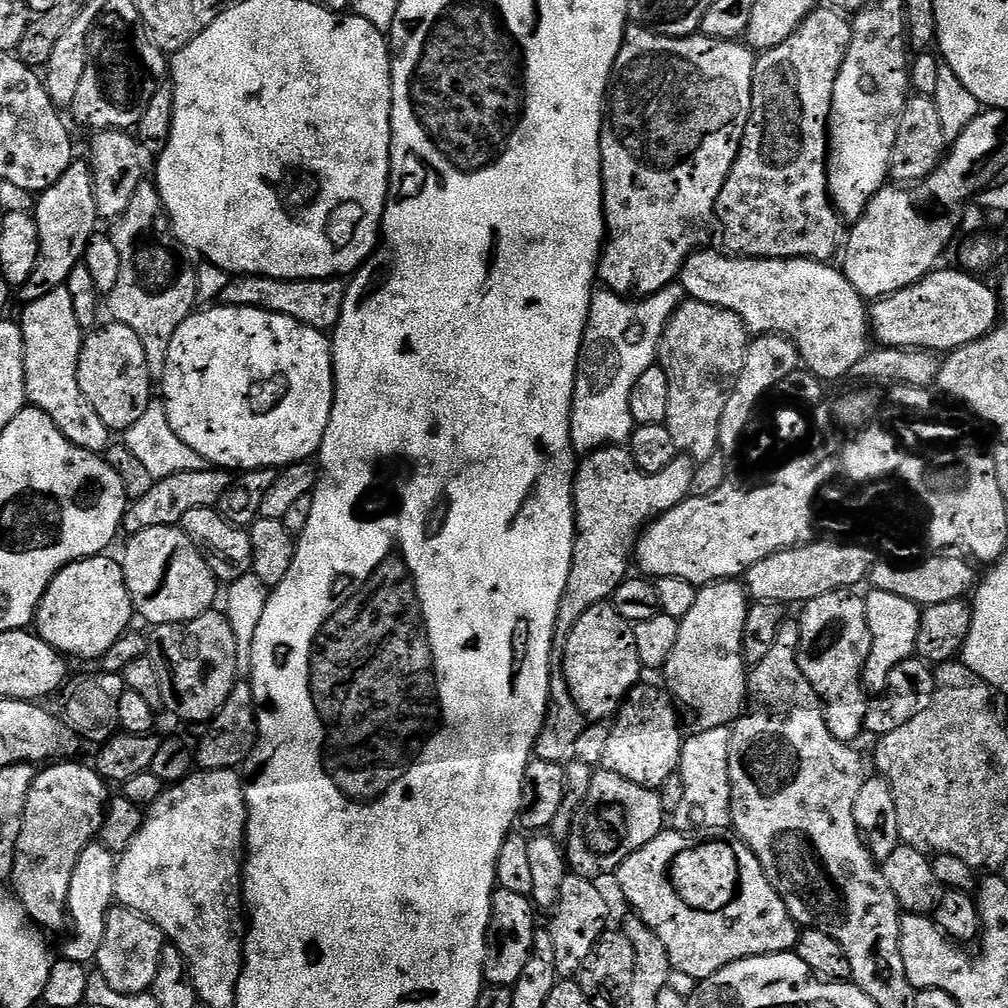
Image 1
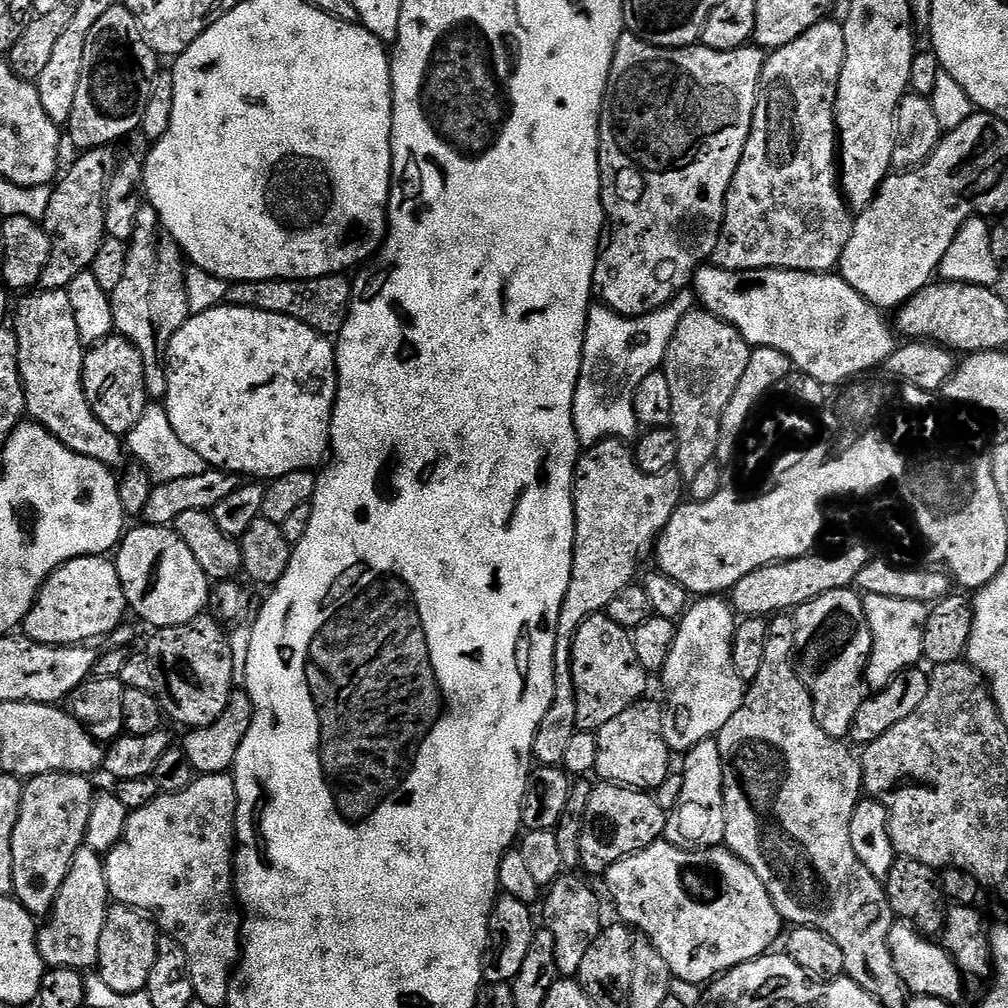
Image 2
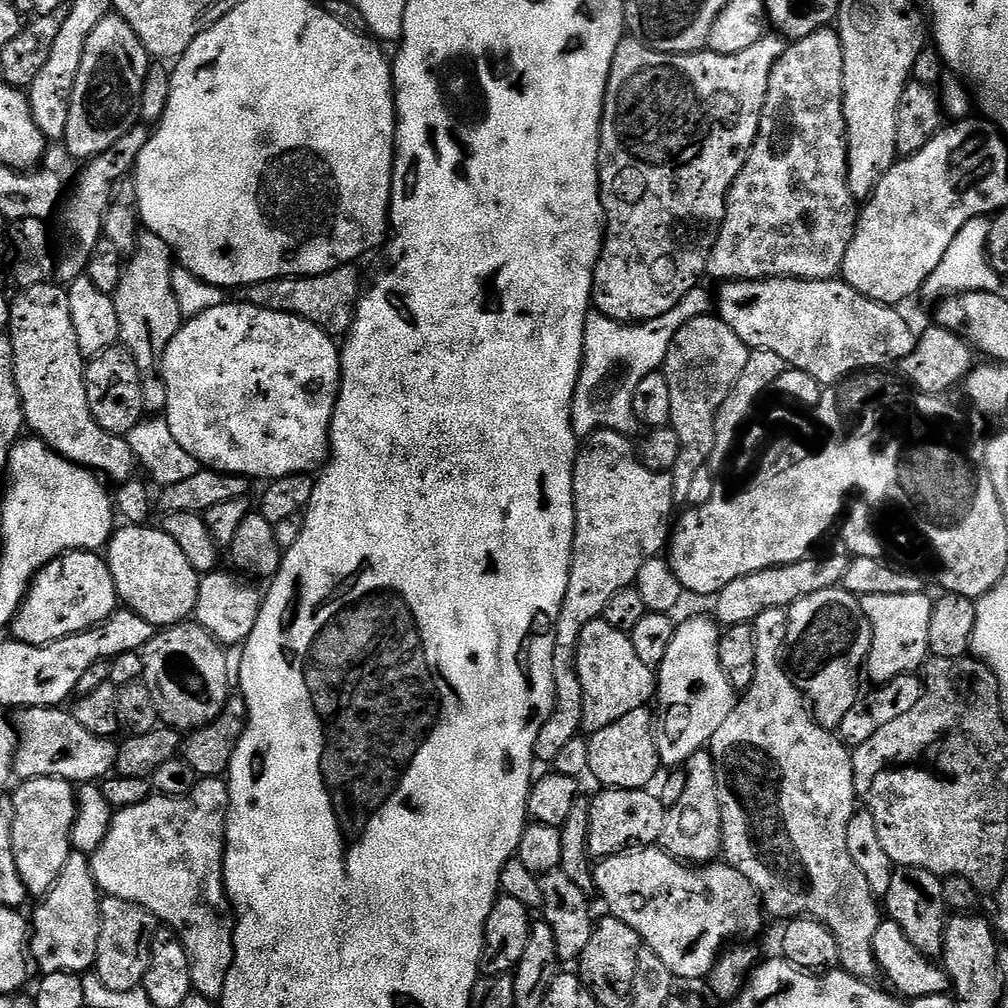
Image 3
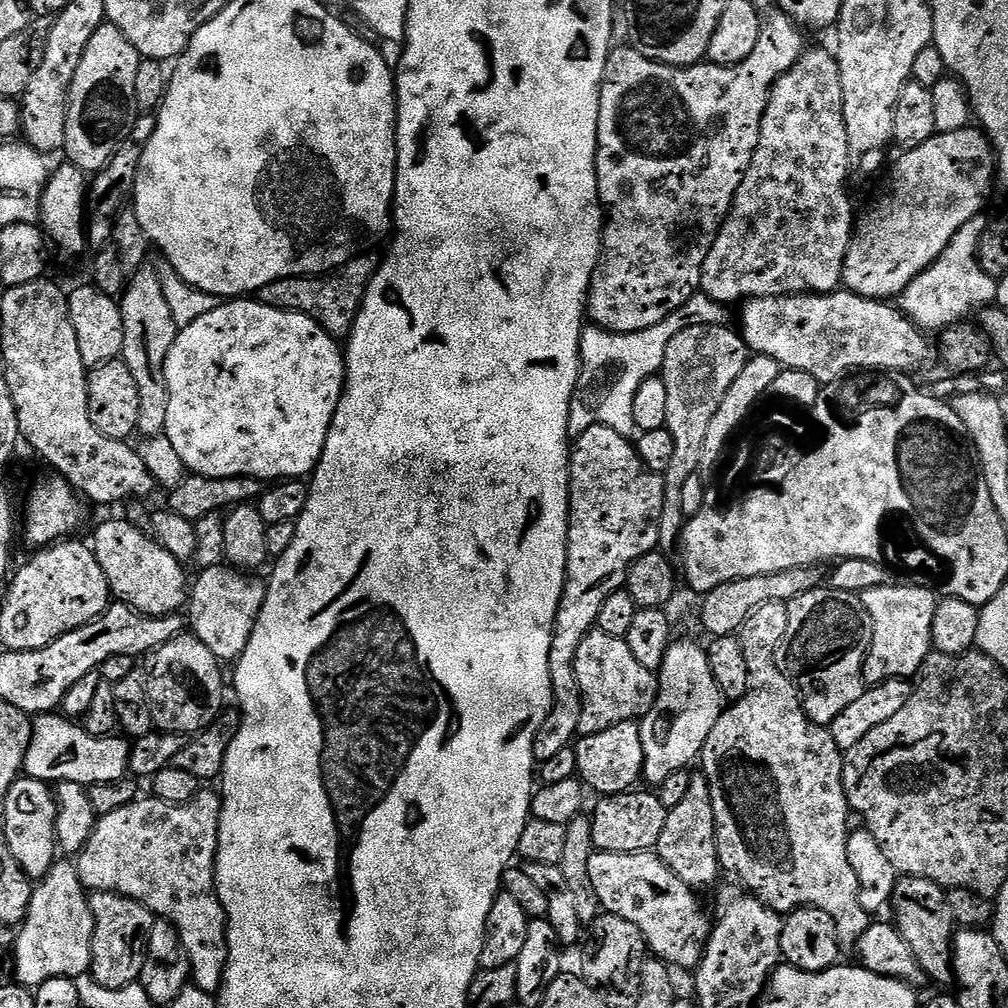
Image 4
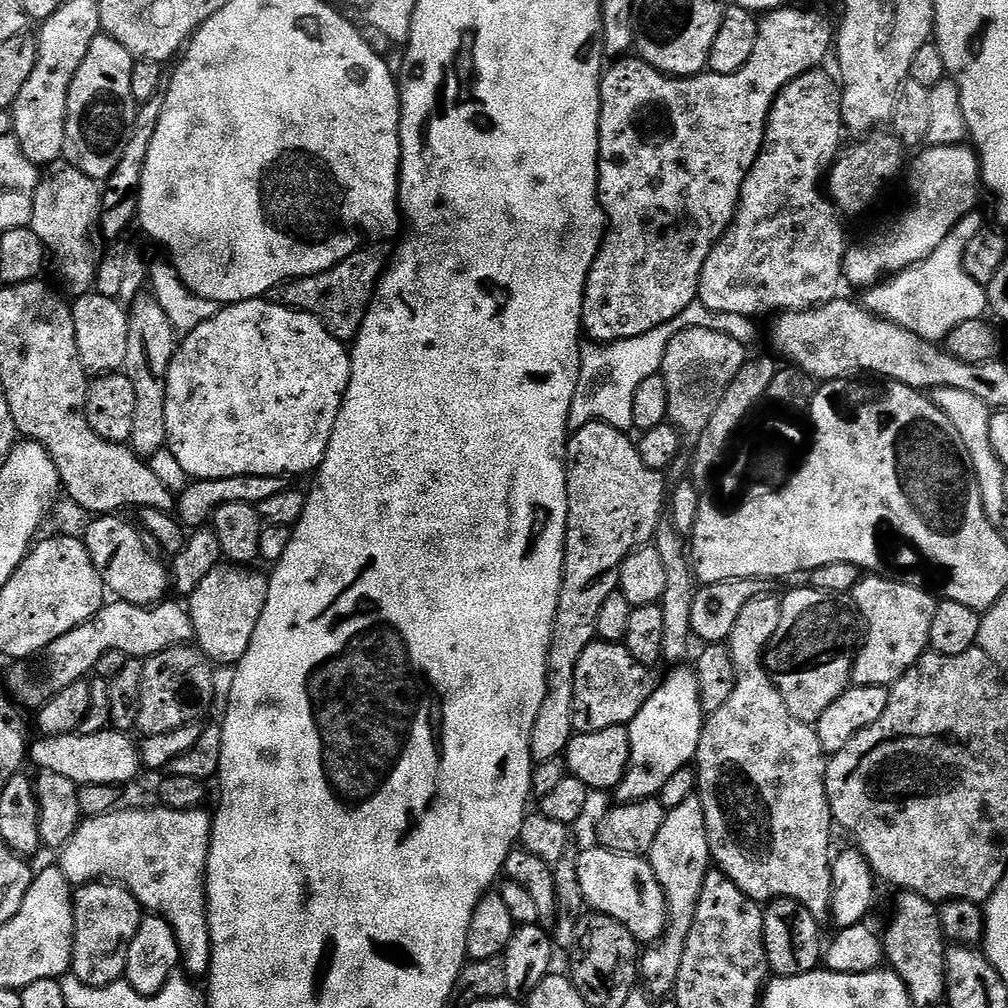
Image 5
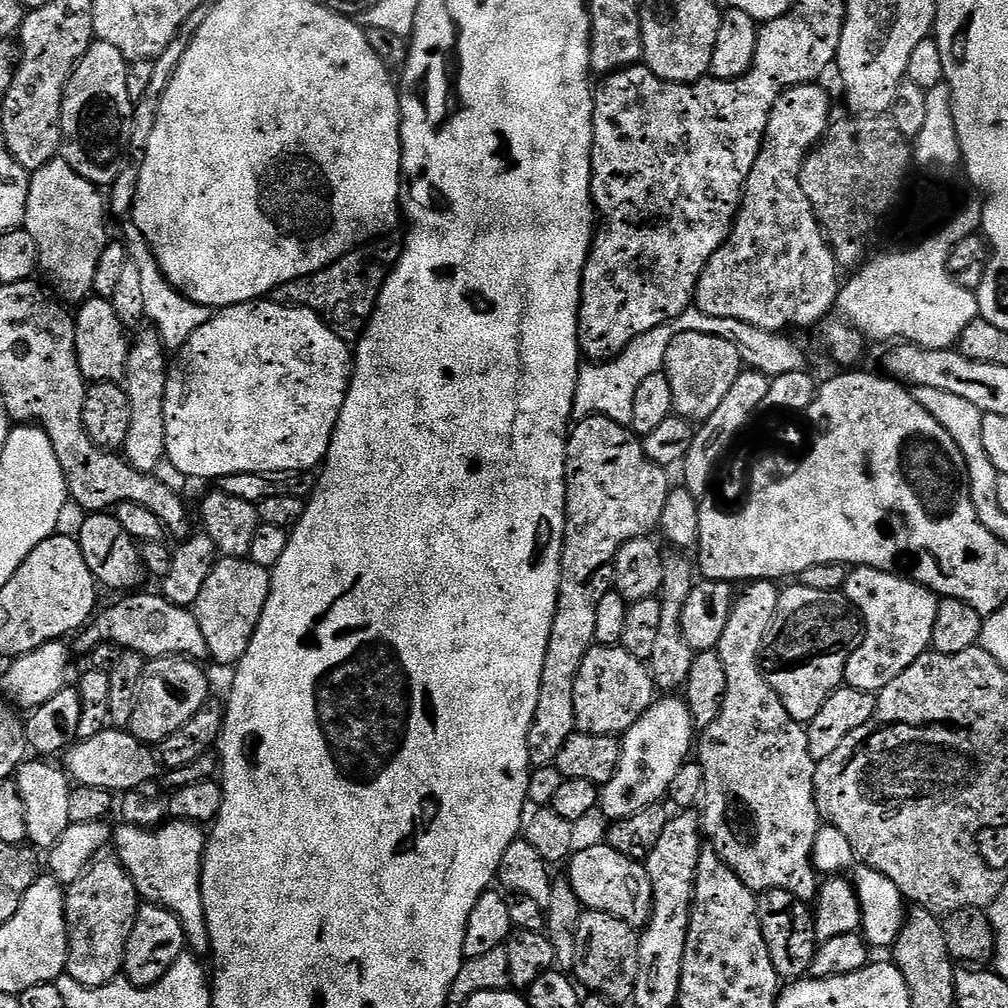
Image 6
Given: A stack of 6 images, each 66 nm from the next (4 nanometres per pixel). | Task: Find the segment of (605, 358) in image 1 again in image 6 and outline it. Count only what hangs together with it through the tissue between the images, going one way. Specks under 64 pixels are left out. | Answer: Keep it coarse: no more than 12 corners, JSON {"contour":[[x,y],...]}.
{"contour":[[689,310],[585,363],[573,417],[631,425],[634,394],[678,334],[714,334],[769,378],[803,369],[788,334]]}

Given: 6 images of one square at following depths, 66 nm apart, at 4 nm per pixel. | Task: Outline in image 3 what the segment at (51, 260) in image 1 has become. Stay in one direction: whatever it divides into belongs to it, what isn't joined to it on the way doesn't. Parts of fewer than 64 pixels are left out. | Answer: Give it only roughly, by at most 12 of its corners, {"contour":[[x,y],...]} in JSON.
{"contour":[[147,127],[81,167],[58,212],[55,283],[87,273],[114,189],[135,169]]}

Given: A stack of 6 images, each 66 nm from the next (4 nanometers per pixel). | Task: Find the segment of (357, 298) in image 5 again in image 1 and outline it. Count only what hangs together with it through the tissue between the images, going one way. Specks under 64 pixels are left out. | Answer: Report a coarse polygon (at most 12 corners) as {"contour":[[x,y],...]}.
{"contour":[[236,274],[219,303],[282,314],[327,333],[343,279]]}

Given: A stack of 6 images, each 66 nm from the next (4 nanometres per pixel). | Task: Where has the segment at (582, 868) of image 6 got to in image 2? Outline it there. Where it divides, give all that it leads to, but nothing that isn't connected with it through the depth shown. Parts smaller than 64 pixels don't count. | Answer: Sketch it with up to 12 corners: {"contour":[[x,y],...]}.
{"contour":[[661,838],[602,880],[673,977],[704,986],[782,936],[727,846]]}

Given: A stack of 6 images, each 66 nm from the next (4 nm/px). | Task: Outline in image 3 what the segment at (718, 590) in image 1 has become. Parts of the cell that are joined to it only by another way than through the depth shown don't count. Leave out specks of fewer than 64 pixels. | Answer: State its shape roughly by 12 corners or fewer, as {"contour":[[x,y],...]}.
{"contour":[[680,620],[658,669],[656,755],[684,766],[730,718],[721,625]]}

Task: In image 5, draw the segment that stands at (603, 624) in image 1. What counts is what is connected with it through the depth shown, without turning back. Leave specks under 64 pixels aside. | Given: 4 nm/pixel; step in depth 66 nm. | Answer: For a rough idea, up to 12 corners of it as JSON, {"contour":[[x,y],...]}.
{"contour":[[593,640],[574,670],[574,729],[627,726],[653,673]]}

